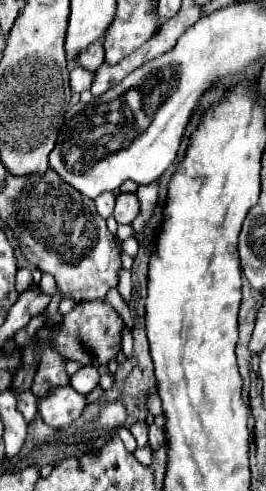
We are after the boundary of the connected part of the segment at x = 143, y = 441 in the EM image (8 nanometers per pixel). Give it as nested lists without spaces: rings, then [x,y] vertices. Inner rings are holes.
[[[135,423],[131,427],[131,433],[137,439],[139,447],[149,447],[149,441],[147,441],[147,423]]]

